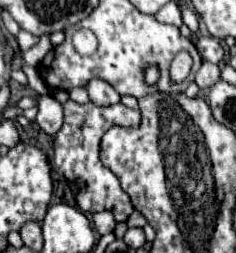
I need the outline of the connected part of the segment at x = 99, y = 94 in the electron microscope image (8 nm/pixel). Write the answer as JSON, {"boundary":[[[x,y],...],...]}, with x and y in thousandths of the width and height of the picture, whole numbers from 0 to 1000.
{"boundary":[[[428,308],[377,316],[369,356],[377,356],[386,403],[411,411],[411,419],[470,419],[470,411],[496,411],[504,387],[513,387],[513,379],[479,356],[479,340],[453,332],[453,324],[428,316]]]}

